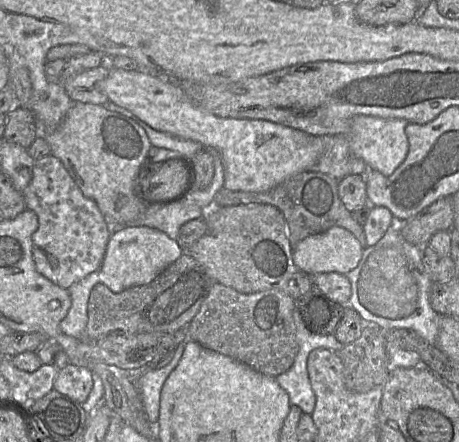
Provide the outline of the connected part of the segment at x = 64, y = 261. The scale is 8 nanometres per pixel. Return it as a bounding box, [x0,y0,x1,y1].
[22,154,110,289]

